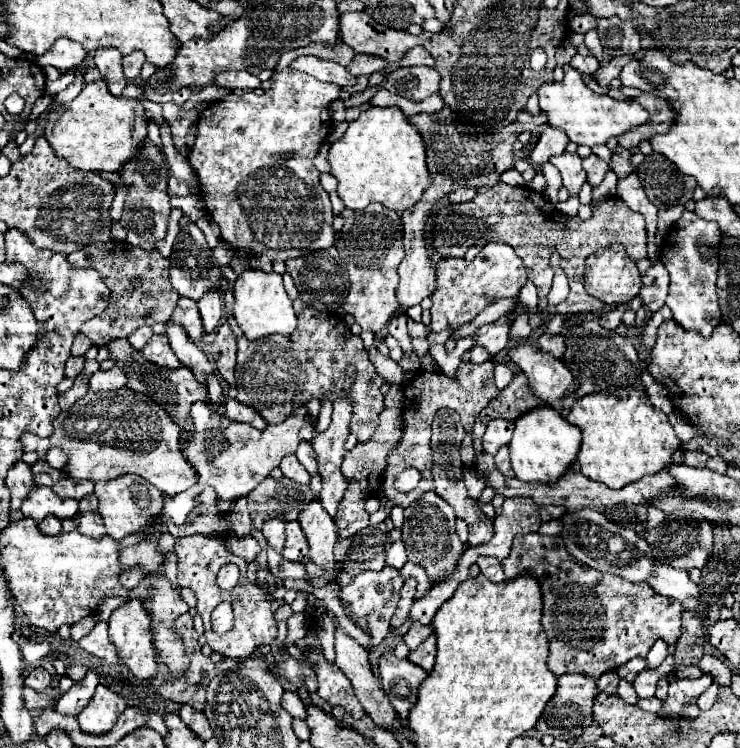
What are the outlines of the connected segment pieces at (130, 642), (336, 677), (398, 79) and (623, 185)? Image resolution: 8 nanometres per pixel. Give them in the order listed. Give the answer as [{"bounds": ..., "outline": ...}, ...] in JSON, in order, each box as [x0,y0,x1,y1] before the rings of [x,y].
[{"bounds":[109,600,157,680],"outline":[[[129,600],[123,606],[119,606],[111,618],[109,618],[109,640],[115,644],[119,650],[119,660],[129,668],[129,672],[139,678],[139,680],[151,680],[157,672],[157,662],[155,662],[155,650],[149,634],[149,616],[143,610],[141,600]]]},{"bounds":[297,628,365,720],"outline":[[[311,628],[307,632],[307,636],[303,640],[297,642],[297,646],[303,650],[307,644],[313,644],[315,648],[309,652],[309,662],[317,674],[319,680],[319,690],[317,694],[329,702],[331,706],[343,706],[347,714],[351,714],[355,720],[361,720],[365,716],[357,696],[353,694],[351,682],[347,680],[347,676],[343,676],[343,672],[339,672],[339,668],[335,668],[335,664],[329,664],[321,652],[321,644],[319,638],[315,634],[315,628]]]},{"bounds":[383,66,439,102],"outline":[[[409,66],[391,70],[383,84],[391,94],[423,102],[427,96],[439,92],[439,74],[429,66]]]},{"bounds":[617,174,660,263],"outline":[[[629,174],[617,182],[617,198],[621,198],[633,212],[643,214],[647,227],[647,256],[652,263],[656,262],[660,249],[656,244],[657,206],[649,202],[635,174]]]}]

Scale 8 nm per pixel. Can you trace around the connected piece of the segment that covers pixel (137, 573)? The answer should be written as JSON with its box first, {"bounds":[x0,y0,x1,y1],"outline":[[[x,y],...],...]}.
{"bounds":[119,566,142,589],"outline":[[[136,566],[125,573],[123,572],[119,577],[119,582],[125,588],[131,589],[137,586],[142,578],[141,570],[139,570],[139,567]]]}

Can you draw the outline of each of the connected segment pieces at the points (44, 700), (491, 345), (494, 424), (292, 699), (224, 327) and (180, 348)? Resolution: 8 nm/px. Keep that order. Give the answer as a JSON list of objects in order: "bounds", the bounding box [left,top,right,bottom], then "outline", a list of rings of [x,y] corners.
[{"bounds":[25,688,59,712],"outline":[[[25,688],[25,708],[27,708],[29,712],[31,712],[33,708],[43,710],[43,708],[51,706],[51,704],[57,700],[57,696],[59,696],[59,692],[53,690],[53,688],[47,688],[47,690],[43,690],[43,692],[35,692],[35,690],[31,690],[31,688]]]},{"bounds":[473,316,511,356],"outline":[[[503,316],[503,318],[499,318],[493,324],[485,324],[485,326],[481,326],[477,330],[477,334],[473,338],[475,338],[475,344],[485,346],[487,352],[491,356],[495,356],[495,354],[499,354],[509,344],[511,320],[507,316]]]},{"bounds":[483,420,513,456],"outline":[[[491,420],[487,424],[487,432],[483,436],[483,448],[485,448],[485,452],[495,456],[495,452],[501,446],[507,446],[511,442],[511,428],[513,428],[513,422]]]},{"bounds":[281,690,307,720],"outline":[[[289,690],[283,692],[281,704],[283,704],[283,708],[285,708],[293,718],[301,718],[301,720],[307,718],[307,708],[305,708],[305,704],[301,702],[301,698],[297,696],[297,692],[289,692]]]},{"bounds":[211,324,237,386],"outline":[[[221,324],[215,336],[215,342],[211,344],[211,358],[213,358],[215,370],[229,386],[235,386],[235,376],[233,376],[235,354],[237,354],[237,338],[233,336],[229,324]]]},{"bounds":[167,322,213,382],"outline":[[[167,322],[167,336],[171,342],[171,348],[175,352],[175,356],[179,358],[179,362],[187,368],[193,370],[193,374],[197,376],[199,382],[205,382],[207,374],[213,374],[213,366],[207,360],[207,356],[203,354],[203,350],[199,350],[185,334],[185,330],[181,326],[175,326],[171,322]]]}]

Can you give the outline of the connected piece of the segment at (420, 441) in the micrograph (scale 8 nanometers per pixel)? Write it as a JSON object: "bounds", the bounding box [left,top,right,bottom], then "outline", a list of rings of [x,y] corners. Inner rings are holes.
{"bounds":[383,362,499,508],"outline":[[[461,362],[461,366],[455,370],[455,378],[445,376],[441,370],[421,370],[415,374],[415,380],[411,378],[409,382],[403,384],[403,438],[399,438],[397,448],[393,448],[387,454],[387,468],[385,468],[385,476],[383,476],[383,490],[385,496],[401,506],[407,508],[409,504],[413,504],[415,500],[419,500],[419,496],[423,496],[423,492],[427,490],[435,490],[433,488],[433,452],[431,452],[431,422],[433,422],[433,414],[439,408],[449,408],[455,410],[457,414],[461,414],[461,424],[467,432],[473,430],[473,424],[479,416],[479,412],[499,394],[495,380],[493,380],[493,372],[495,372],[495,364],[483,362],[483,364],[473,364],[473,362]],[[405,468],[417,468],[421,472],[421,480],[419,486],[413,492],[401,494],[395,490],[393,482],[397,478],[399,472],[403,472]]]}

